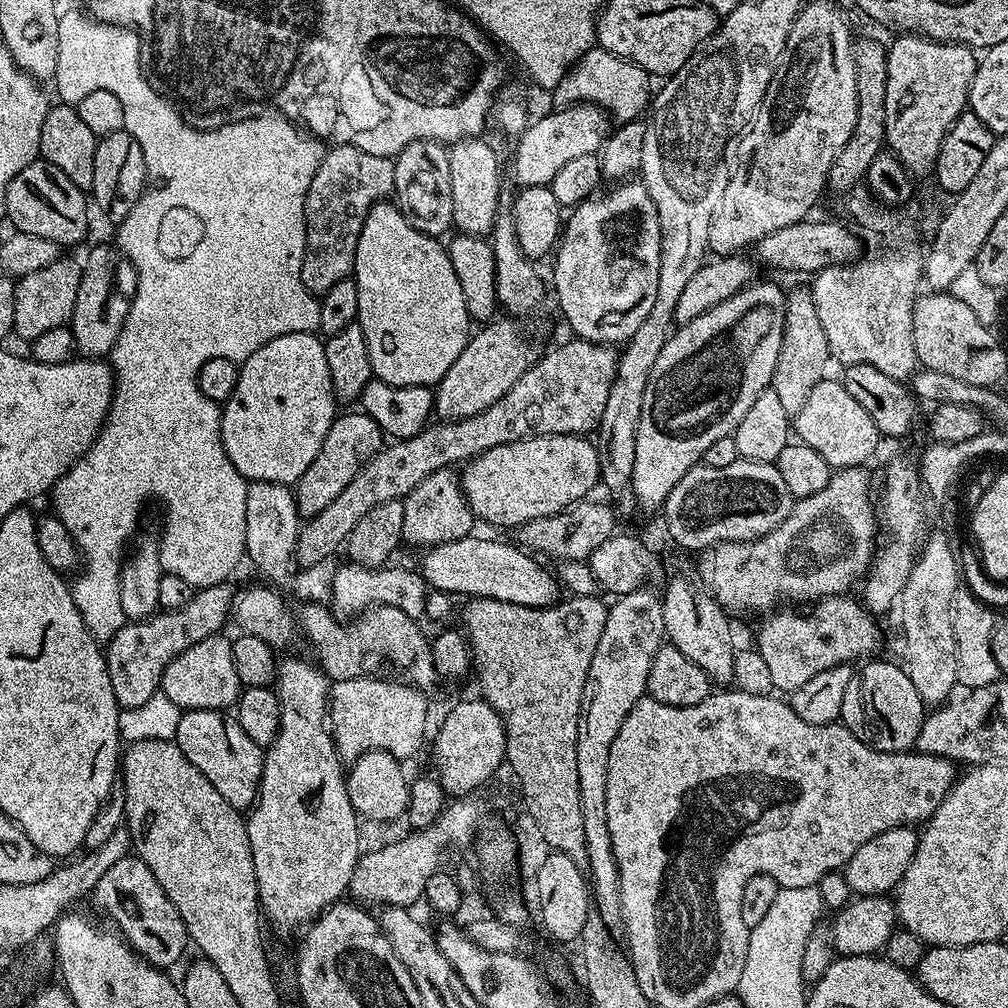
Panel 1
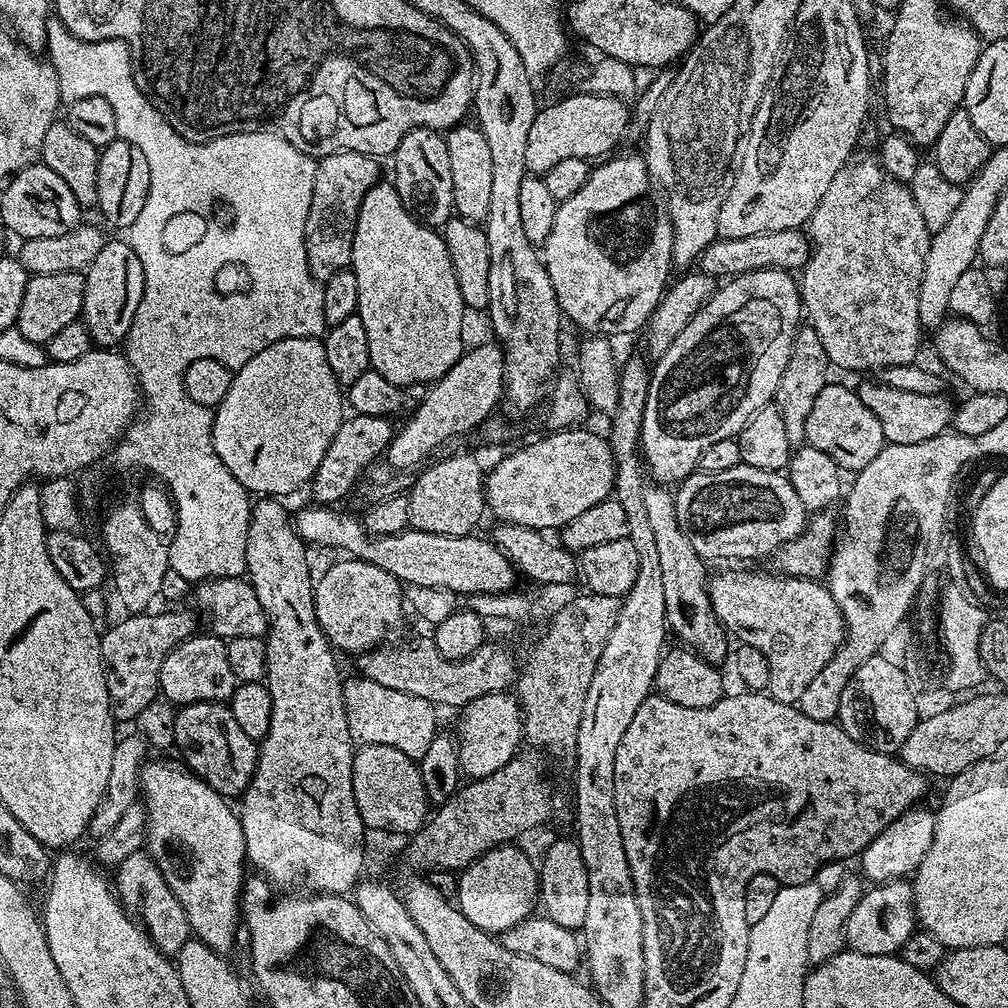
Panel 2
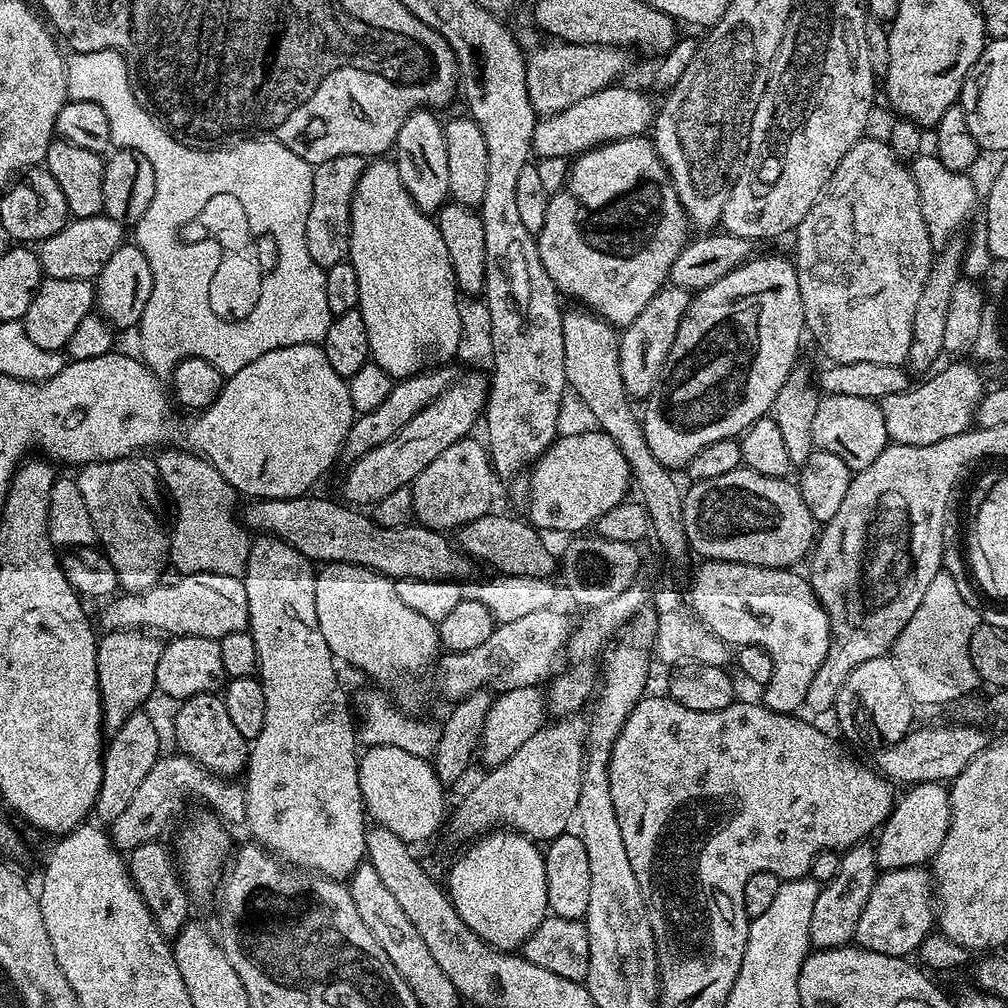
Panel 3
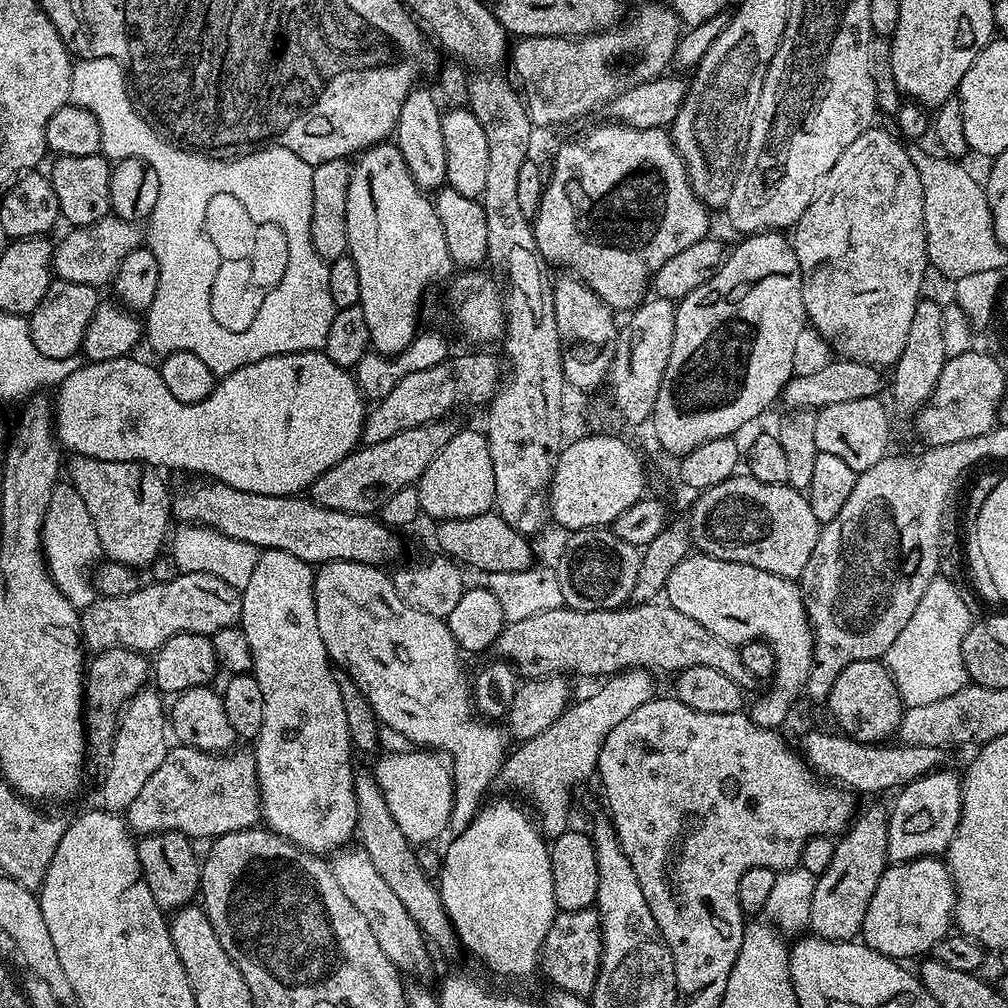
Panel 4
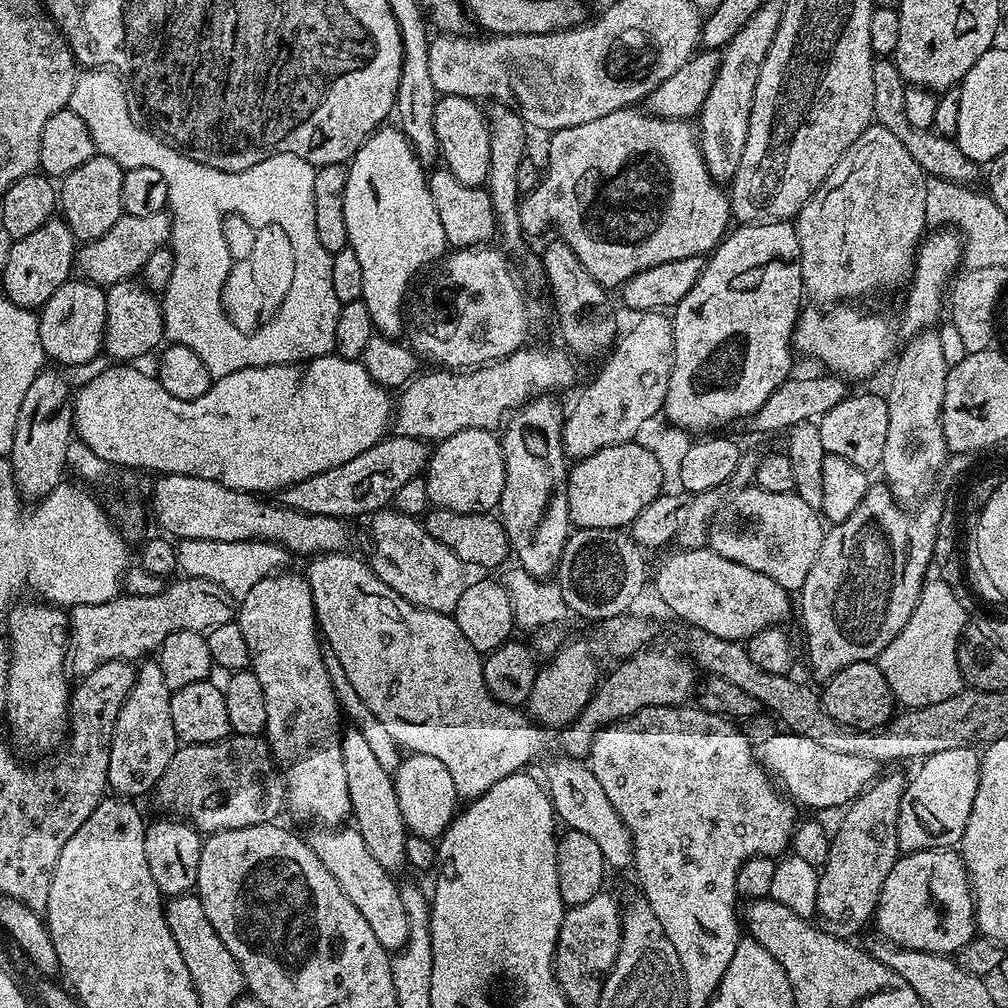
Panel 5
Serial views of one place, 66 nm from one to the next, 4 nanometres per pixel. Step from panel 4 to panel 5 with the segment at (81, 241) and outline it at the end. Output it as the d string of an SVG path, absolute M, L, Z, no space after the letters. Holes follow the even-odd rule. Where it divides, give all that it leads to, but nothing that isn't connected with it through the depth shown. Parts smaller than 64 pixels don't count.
M167 211L154 214L122 215L102 238L79 245L75 267L83 279L101 286L131 280L143 269L144 263L160 248L169 243L172 234L172 221Z

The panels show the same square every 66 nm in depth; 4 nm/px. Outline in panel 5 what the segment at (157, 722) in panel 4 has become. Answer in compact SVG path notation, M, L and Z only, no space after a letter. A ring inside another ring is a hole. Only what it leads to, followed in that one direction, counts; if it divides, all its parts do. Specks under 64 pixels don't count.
M145 659L136 668L136 681L130 694L126 694L126 702L122 702L122 710L118 710L118 722L114 722L114 738L110 742L108 786L117 797L137 798L147 792L149 795L155 789L158 778L162 778L166 766L170 766L170 758L174 758L178 747L174 722L170 719L172 694L173 689L168 688L162 678L162 666L155 659Z

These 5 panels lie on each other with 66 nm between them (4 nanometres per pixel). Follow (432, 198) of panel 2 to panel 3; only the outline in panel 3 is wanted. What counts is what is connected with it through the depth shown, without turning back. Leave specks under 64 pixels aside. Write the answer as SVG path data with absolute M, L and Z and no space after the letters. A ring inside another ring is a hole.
M417 110L406 118L394 145L394 163L402 186L421 210L429 214L439 213L450 200L450 165L446 163L446 138L444 124L432 110Z

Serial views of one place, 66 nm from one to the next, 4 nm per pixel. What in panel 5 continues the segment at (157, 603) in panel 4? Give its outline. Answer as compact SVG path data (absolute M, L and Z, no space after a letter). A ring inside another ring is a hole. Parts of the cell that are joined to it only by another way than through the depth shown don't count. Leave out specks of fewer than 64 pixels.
M193 576L179 579L173 579L158 594L150 594L150 598L121 594L101 604L75 604L67 613L71 671L81 677L98 670L104 662L136 662L155 653L161 642L178 630L206 634L214 626L233 623L233 598L218 582Z

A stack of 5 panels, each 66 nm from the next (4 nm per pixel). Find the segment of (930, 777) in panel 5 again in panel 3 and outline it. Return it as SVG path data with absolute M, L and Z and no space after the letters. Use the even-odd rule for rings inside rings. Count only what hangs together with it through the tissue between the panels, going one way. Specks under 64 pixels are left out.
M943 783L913 784L905 792L908 793L897 799L874 840L876 862L884 870L927 865L938 854L950 826L952 803L948 797L949 789Z

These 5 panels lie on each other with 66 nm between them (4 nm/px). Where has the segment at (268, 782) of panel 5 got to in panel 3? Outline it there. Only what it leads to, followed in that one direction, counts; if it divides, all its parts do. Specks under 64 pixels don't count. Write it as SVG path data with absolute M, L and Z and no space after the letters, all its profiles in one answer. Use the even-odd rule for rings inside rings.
M161 755L160 759L154 762L154 766L150 766L150 774L142 778L134 799L126 805L122 814L118 814L118 818L114 818L110 826L110 835L112 845L119 848L121 853L131 854L138 846L159 841L168 823L179 814L188 799L201 800L204 806L224 821L225 825L245 823L246 798L243 783L232 778L214 776L188 756L175 755Z

